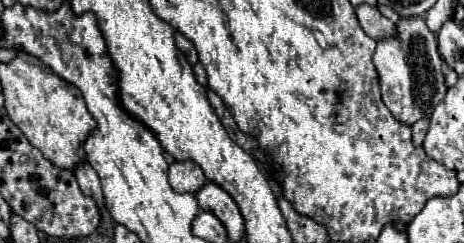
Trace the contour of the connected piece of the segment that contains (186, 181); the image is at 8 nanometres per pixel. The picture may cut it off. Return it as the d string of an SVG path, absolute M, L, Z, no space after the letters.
M175 162L169 166L169 184L179 194L197 194L205 182L205 174L195 162Z

